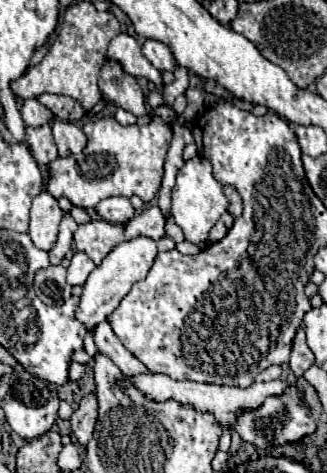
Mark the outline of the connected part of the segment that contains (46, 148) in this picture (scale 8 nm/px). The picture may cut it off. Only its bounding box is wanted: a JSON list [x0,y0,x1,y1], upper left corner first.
[26,124,58,172]

